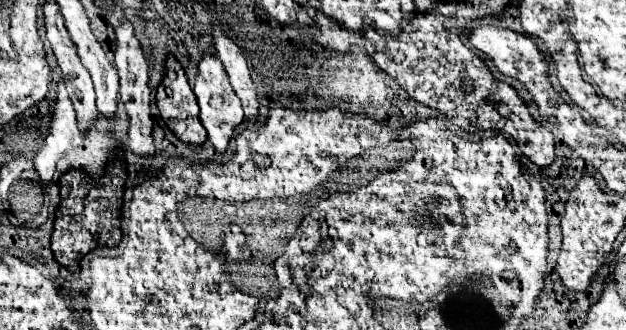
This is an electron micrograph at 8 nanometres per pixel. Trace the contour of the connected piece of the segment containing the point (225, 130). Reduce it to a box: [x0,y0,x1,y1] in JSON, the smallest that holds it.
[194,54,244,152]

